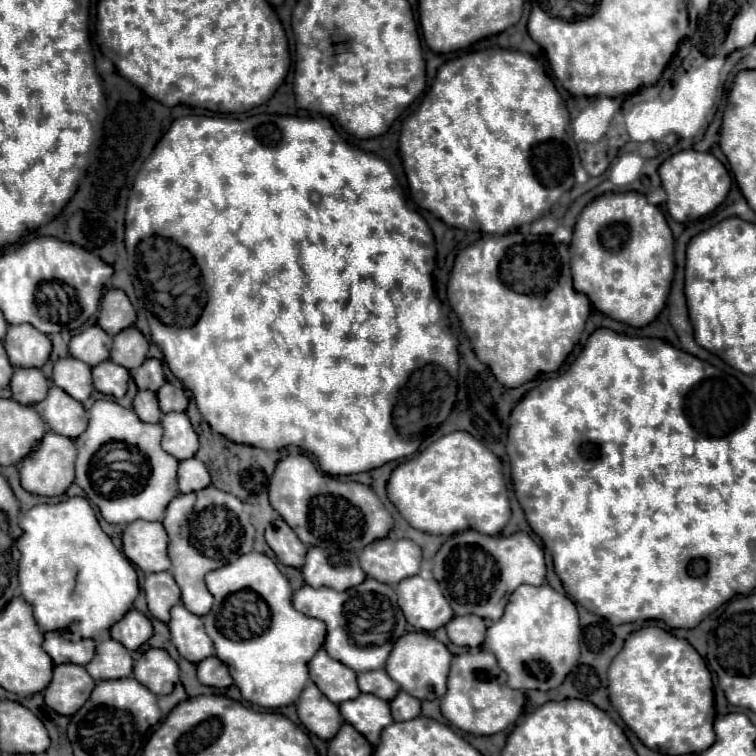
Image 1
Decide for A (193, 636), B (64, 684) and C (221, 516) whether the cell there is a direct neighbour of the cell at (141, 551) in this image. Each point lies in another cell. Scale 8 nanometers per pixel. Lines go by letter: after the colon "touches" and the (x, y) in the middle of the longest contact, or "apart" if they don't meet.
A: apart
B: apart
C: touches (167, 544)

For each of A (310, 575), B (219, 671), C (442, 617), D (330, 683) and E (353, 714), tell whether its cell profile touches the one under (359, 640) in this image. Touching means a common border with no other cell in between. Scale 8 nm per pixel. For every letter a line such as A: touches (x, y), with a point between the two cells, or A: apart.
A: touches (334, 588)
B: apart
C: touches (404, 617)
D: touches (339, 661)
E: apart

